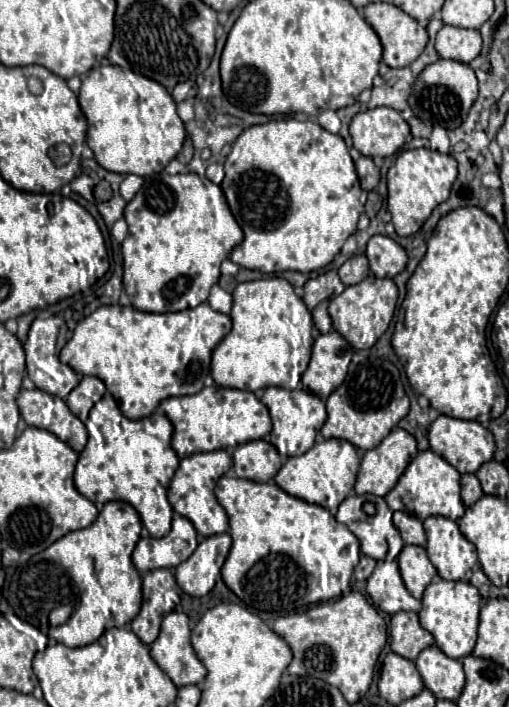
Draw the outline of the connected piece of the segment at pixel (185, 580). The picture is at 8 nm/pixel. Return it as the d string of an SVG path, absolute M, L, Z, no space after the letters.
M229 533L211 535L199 543L193 555L175 569L177 585L191 597L207 595L219 577L225 557L231 549Z

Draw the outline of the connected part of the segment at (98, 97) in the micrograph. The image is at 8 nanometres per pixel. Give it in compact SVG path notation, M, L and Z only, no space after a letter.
M117 65L95 67L83 77L79 105L87 119L87 145L95 153L95 161L107 171L147 177L161 173L181 151L185 127L177 115L175 101L163 85L143 75Z

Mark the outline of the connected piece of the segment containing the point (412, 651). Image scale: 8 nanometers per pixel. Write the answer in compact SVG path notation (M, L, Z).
M407 611L395 613L389 623L389 633L391 633L391 651L411 661L415 661L423 649L435 643L433 635L419 625L417 613Z

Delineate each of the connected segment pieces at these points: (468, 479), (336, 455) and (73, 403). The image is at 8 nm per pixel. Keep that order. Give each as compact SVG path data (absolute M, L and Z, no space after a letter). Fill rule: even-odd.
M473 473L461 475L461 499L463 499L463 505L469 507L469 505L473 505L475 501L479 501L479 497L483 497L479 479L477 479Z
M325 439L321 443L315 443L307 453L299 457L289 457L285 465L275 475L275 483L289 495L303 499L313 505L325 507L331 515L335 515L335 509L339 503L353 493L353 485L359 471L359 455L357 449L343 439Z
M83 377L79 385L67 395L67 407L73 415L77 415L81 421L87 421L87 415L91 407L103 397L105 385L97 377Z

